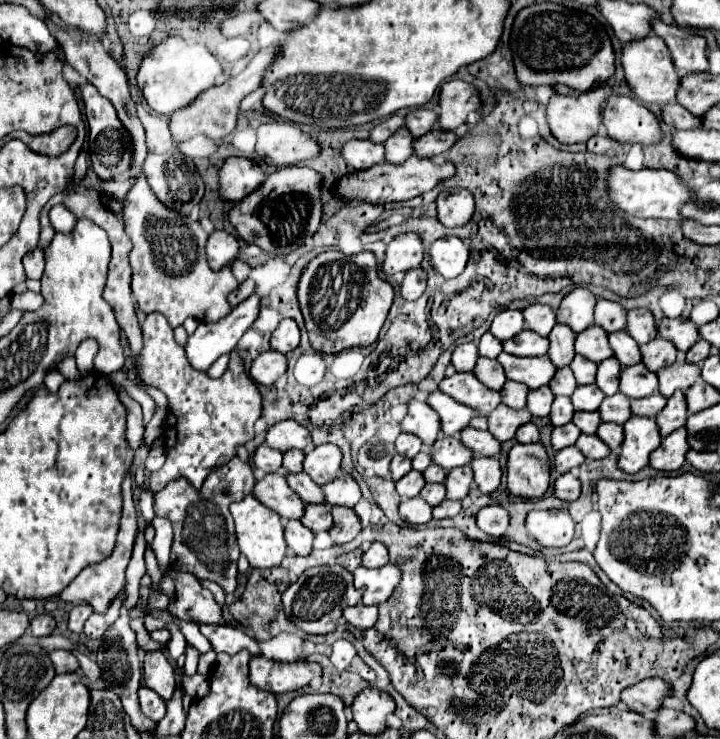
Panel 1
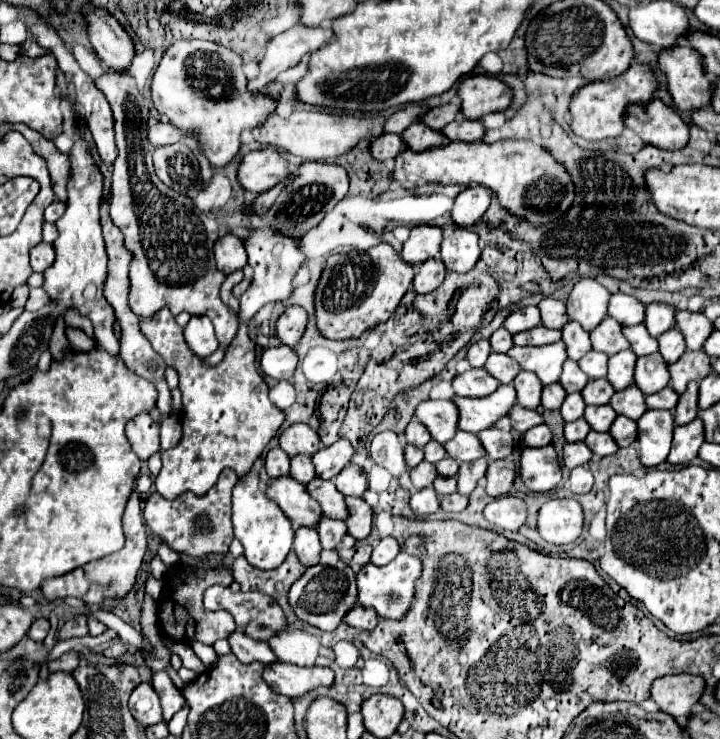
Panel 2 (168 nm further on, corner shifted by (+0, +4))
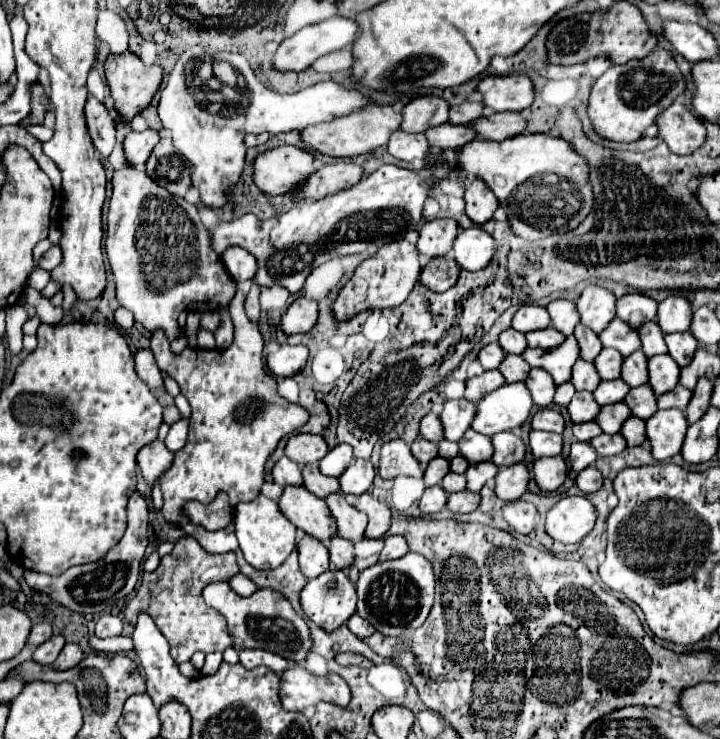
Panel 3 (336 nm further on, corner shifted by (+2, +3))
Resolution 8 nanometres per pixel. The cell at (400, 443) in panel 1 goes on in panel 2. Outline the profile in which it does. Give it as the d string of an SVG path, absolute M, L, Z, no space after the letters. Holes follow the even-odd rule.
M413 418L405 430L405 438L407 438L407 444L415 444L415 446L423 448L431 440L431 434L425 424L421 424L417 418Z

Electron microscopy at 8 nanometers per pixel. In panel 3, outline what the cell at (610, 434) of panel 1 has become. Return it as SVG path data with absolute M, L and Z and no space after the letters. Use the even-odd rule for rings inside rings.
M629 417L629 419L623 423L623 427L621 427L619 433L625 437L627 447L641 445L641 443L647 439L647 437L645 437L645 421L641 421L641 419L637 419L637 417Z

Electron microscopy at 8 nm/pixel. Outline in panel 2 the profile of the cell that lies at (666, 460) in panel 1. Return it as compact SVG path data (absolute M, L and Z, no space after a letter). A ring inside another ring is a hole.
M695 418L693 422L685 424L685 426L677 426L675 428L675 436L673 436L673 446L671 446L671 454L667 458L667 462L671 464L687 464L693 458L697 458L699 448L703 444L703 422L699 418Z

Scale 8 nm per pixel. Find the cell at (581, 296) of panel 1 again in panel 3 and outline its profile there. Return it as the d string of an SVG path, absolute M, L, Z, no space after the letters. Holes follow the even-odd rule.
M587 285L575 305L581 323L595 333L601 333L615 317L615 295L599 285Z

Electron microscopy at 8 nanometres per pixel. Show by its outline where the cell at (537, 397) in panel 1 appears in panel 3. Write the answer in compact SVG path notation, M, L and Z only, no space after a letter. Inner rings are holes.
M567 381L567 383L563 383L563 385L559 385L559 387L557 387L553 403L555 403L555 405L559 405L559 407L567 407L567 405L569 405L569 401L573 399L573 395L575 395L575 389L573 389L573 385Z

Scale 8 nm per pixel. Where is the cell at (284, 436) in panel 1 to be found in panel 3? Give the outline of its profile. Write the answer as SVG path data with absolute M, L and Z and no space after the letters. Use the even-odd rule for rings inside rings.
M297 433L291 435L287 445L285 445L285 455L295 461L297 465L307 465L315 463L325 457L327 453L327 443L321 435L311 435L311 433Z

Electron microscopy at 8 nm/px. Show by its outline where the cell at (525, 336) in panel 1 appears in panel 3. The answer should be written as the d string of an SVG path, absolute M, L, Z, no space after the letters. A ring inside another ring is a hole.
M547 327L547 329L539 329L539 331L529 331L525 335L527 345L529 347L541 347L541 349L553 349L557 345L561 345L565 341L565 335L561 335L557 329Z

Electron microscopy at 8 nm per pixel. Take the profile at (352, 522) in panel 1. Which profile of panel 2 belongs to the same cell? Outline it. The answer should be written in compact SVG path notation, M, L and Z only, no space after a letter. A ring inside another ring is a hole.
M347 496L345 502L347 502L347 508L351 510L351 518L345 522L349 528L349 534L359 538L359 540L367 538L371 534L371 528L373 528L371 506L363 498L353 498L353 496Z

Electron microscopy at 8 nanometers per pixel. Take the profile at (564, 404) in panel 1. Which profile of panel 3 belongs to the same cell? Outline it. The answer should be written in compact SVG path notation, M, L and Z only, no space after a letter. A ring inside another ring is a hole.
M577 391L567 409L569 409L569 417L573 423L585 423L585 421L595 419L599 405L595 403L595 399L589 391Z

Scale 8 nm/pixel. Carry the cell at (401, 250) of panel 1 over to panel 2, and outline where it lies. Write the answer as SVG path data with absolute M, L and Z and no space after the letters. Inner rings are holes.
M415 226L411 230L409 240L403 244L401 256L407 262L419 264L429 258L439 258L439 246L441 246L443 230L439 226Z

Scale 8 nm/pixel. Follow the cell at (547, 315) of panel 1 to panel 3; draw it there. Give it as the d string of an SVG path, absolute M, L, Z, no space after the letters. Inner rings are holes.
M557 299L547 305L547 311L551 315L551 327L561 331L563 335L571 335L575 325L579 323L579 313L575 309L575 303L567 299Z

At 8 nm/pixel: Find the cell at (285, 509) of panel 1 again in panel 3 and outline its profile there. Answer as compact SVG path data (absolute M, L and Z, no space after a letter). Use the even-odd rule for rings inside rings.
M289 485L287 489L283 489L283 495L279 497L277 505L297 529L323 543L327 543L337 531L335 519L331 517L331 511L325 501L305 491L303 485Z

